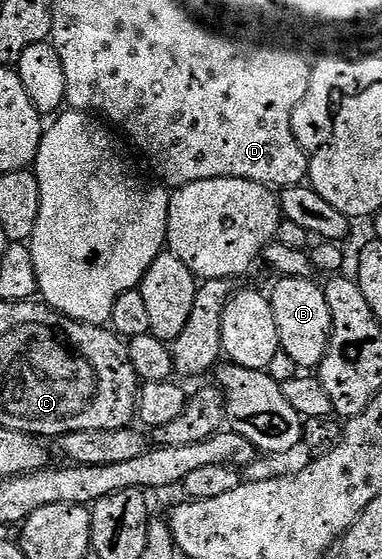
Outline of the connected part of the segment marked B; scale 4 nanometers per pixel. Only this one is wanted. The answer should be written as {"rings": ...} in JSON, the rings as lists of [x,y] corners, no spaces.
{"rings":[[[284,277],[275,282],[274,290],[269,290],[268,296],[272,315],[276,315],[281,352],[290,356],[292,364],[302,368],[299,370],[317,370],[328,351],[333,331],[332,311],[329,310],[323,286],[308,277]]]}

